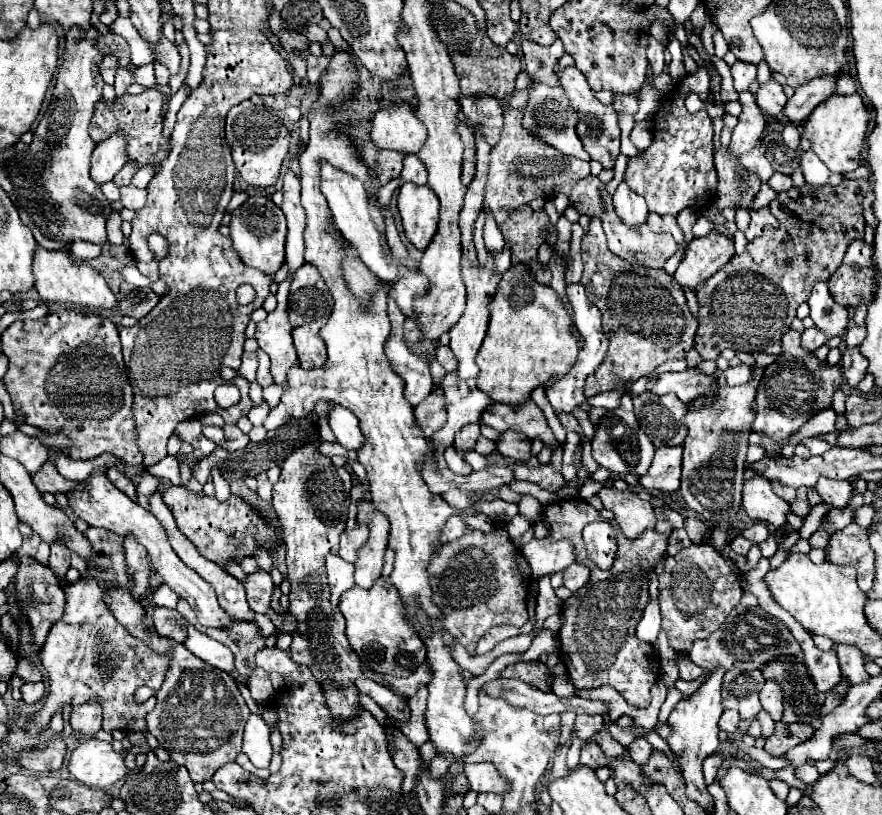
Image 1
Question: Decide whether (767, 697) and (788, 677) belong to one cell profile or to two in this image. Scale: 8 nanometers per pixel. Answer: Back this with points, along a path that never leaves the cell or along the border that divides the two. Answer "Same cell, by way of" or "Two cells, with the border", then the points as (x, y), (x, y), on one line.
Two cells, with the border (766, 680), (773, 680), (779, 682), (780, 686), (782, 687), (784, 695), (784, 711), (781, 721)

